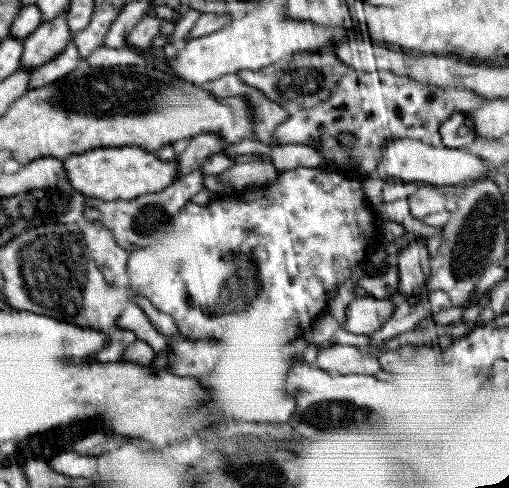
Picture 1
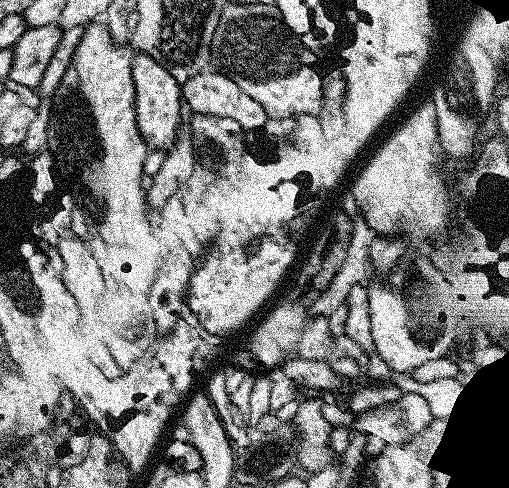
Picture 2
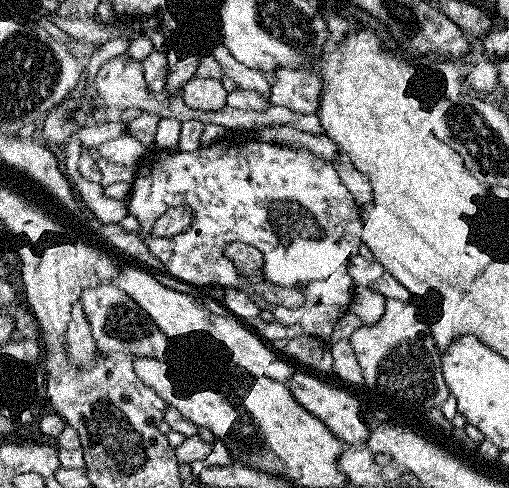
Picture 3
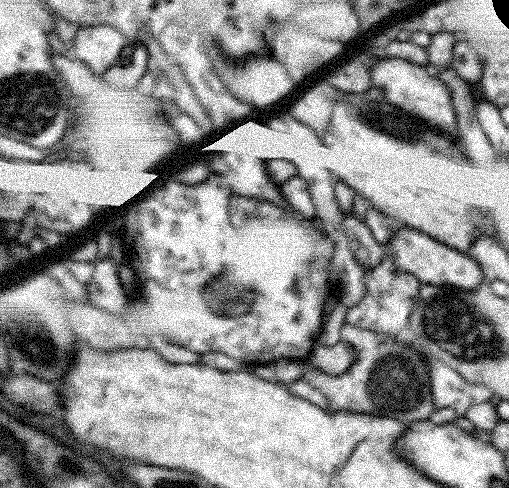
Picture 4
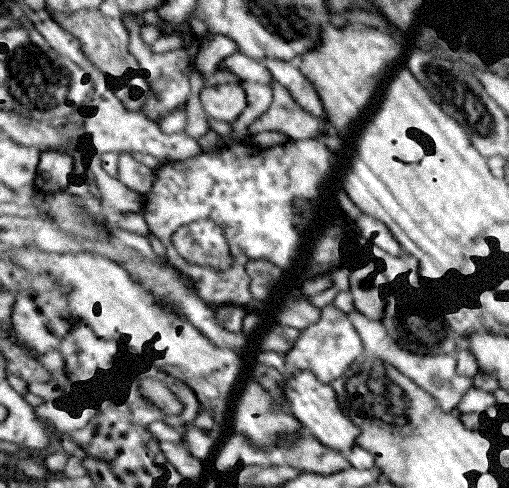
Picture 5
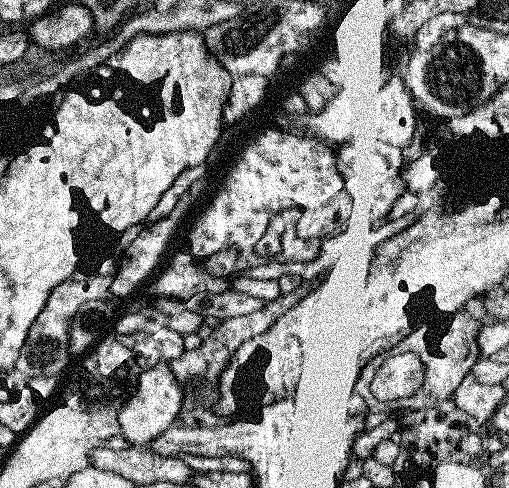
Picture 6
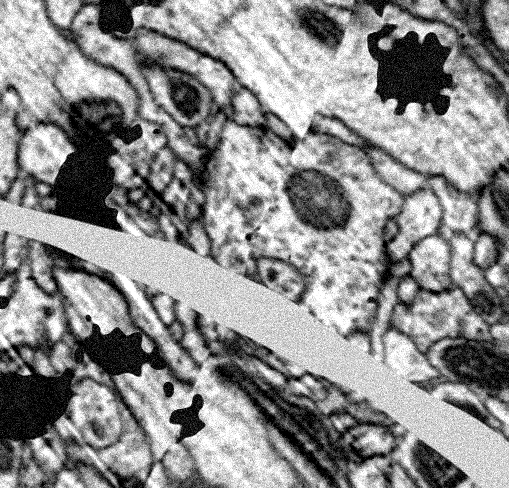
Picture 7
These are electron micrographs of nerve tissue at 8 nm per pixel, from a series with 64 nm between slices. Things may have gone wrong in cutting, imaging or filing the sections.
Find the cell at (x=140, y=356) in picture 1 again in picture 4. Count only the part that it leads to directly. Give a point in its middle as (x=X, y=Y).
(x=287, y=370)

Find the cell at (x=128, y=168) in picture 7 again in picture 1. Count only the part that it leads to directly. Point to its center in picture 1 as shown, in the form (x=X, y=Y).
(x=110, y=258)

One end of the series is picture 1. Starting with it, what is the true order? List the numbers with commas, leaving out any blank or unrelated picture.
1, 2, 3, 4, 5, 6, 7

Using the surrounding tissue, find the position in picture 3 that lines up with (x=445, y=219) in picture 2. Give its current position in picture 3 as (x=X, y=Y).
(x=379, y=63)

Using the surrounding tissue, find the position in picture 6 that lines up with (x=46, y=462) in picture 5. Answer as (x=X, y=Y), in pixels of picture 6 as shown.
(x=505, y=441)

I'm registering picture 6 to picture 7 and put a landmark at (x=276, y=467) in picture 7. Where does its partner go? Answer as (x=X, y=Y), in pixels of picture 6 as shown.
(x=505, y=220)

